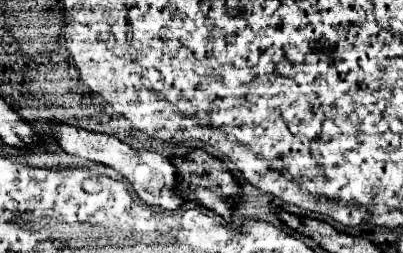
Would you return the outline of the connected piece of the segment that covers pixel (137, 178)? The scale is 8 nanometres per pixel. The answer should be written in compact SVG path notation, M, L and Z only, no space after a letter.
M52 123L52 139L58 143L60 149L64 149L66 153L72 153L76 157L82 157L86 161L94 161L94 163L104 163L114 167L122 177L126 177L132 185L132 189L136 191L136 195L150 207L160 207L160 209L178 209L184 199L172 193L172 187L176 185L176 169L172 167L172 163L156 151L142 151L142 149L134 149L126 143L122 143L118 137L114 135L106 135L106 133L92 133L86 129L78 129L74 125L66 125L66 123Z

